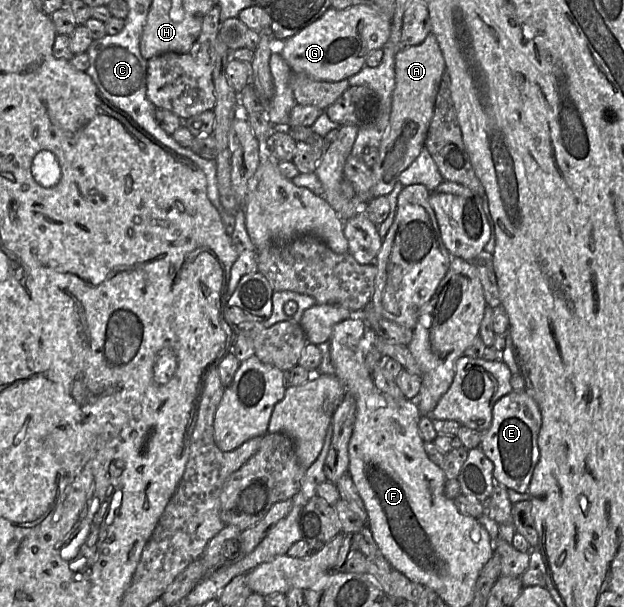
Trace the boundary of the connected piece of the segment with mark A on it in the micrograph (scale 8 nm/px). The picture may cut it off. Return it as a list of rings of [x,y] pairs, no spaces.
[[[430,33],[422,43],[401,47],[395,55],[395,87],[389,124],[378,148],[378,158],[372,167],[375,183],[373,198],[387,196],[399,175],[407,169],[425,147],[426,134],[433,116],[436,95],[445,61],[435,35]]]

